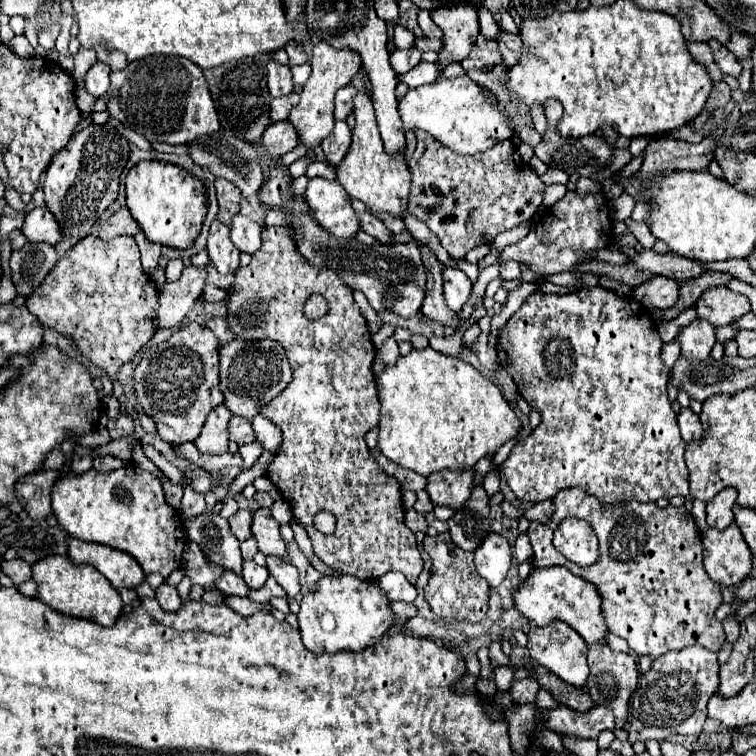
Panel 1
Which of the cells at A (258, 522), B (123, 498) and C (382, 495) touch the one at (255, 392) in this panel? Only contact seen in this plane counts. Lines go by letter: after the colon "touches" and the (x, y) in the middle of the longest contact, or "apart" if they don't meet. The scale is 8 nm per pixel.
A: apart
B: apart
C: touches (285, 356)

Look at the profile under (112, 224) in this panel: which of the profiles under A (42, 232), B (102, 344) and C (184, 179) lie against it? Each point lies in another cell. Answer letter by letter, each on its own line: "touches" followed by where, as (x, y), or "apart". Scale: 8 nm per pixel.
A: apart
B: touches (112, 238)
C: touches (133, 217)

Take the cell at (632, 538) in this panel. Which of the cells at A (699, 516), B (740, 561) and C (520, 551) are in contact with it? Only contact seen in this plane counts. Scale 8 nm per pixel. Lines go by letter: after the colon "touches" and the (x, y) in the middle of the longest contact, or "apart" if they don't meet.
A: touches (695, 522)
B: touches (703, 564)
C: touches (530, 545)

